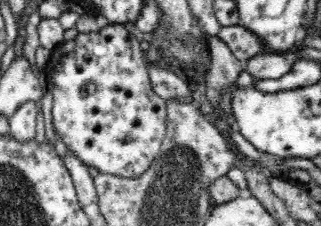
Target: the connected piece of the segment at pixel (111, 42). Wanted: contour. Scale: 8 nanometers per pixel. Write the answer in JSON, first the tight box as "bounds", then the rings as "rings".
{"bounds":[41,24,167,179],"rings":[[[108,24],[97,32],[78,33],[74,39],[66,40],[51,50],[51,58],[47,61],[47,65],[41,73],[41,76],[49,85],[47,90],[52,92],[52,97],[50,98],[52,98],[51,113],[53,115],[54,131],[58,133],[68,152],[72,152],[76,158],[80,159],[94,173],[100,172],[106,175],[135,179],[150,168],[150,164],[161,152],[161,145],[167,130],[167,103],[164,99],[158,97],[152,89],[148,68],[146,68],[148,61],[142,49],[140,49],[140,43],[136,36],[130,34],[130,31],[124,25],[118,24]]]}

